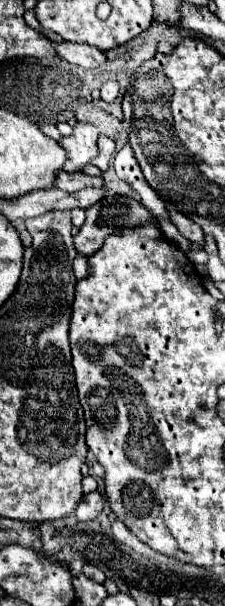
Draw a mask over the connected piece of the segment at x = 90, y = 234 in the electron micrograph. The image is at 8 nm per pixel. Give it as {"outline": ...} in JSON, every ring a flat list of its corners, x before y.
{"outline":[[108,195,96,205,86,209,86,221,74,235,74,247,78,253,90,257,104,243,104,237,118,227,136,227,152,221,152,213,136,199,124,195]]}

